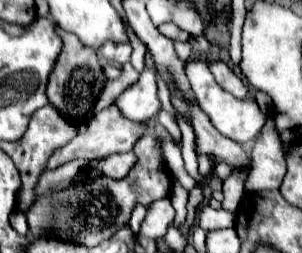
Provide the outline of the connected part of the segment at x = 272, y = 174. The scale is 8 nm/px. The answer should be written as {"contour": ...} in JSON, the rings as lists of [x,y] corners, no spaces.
{"contour":[[[268,117],[260,137],[252,149],[252,169],[246,175],[244,187],[248,193],[262,189],[278,189],[286,175],[286,159],[282,151],[282,141],[274,129],[272,117]]]}

